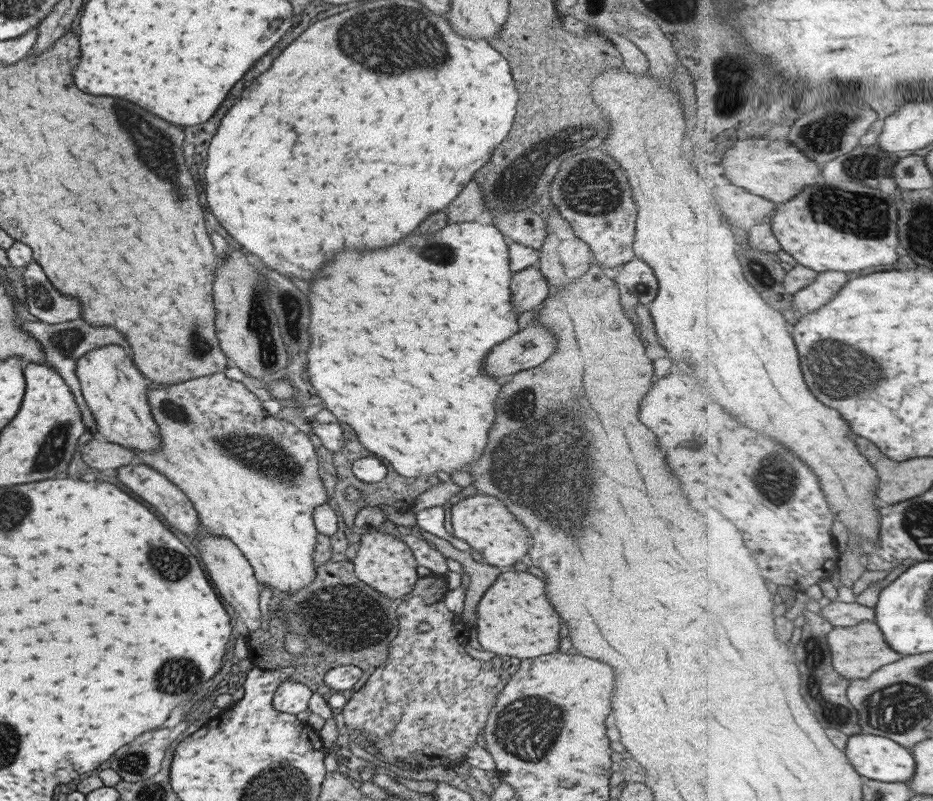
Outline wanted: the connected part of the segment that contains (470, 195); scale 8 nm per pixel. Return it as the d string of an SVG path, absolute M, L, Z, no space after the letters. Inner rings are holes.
M471 178L467 184L457 193L457 196L446 206L446 224L463 221L481 220L485 212L481 187Z

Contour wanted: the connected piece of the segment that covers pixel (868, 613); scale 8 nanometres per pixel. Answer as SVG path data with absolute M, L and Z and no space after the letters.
M830 602L821 608L821 615L835 627L857 626L863 621L873 621L876 609L863 606L858 602Z

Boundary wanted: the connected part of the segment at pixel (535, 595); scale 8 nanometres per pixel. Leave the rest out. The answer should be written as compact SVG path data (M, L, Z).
M503 572L495 577L476 604L475 641L481 649L495 655L513 656L520 660L546 655L557 650L559 616L545 600L543 582L525 572Z

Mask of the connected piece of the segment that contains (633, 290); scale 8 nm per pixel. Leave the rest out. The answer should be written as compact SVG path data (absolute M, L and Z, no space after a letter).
M635 258L621 265L615 281L623 284L626 293L636 297L643 306L651 303L657 294L657 280L653 271L643 261Z

